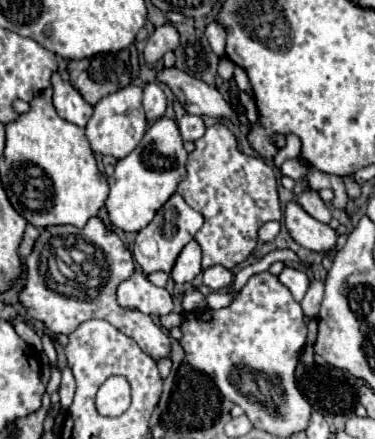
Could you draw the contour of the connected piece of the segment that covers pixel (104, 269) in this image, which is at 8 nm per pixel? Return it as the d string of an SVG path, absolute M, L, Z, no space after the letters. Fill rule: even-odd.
M91 218L83 230L73 226L43 228L33 252L25 260L25 266L27 284L25 290L19 294L19 300L27 308L27 314L41 320L53 334L69 336L85 320L103 318L117 330L133 338L139 348L155 362L169 358L169 336L159 326L155 326L149 316L125 310L115 300L117 284L133 274L135 262L121 238L111 228L107 228L101 218Z

